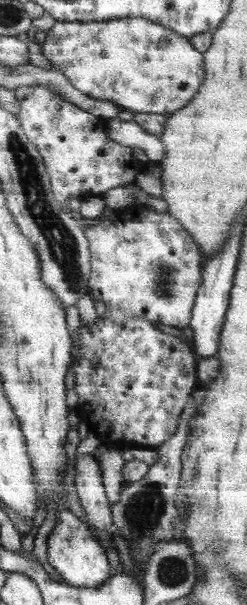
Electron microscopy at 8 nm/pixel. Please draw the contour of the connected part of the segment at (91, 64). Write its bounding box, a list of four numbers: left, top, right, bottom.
[42,16,208,115]

